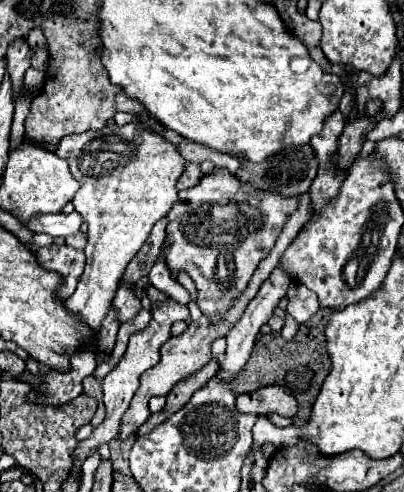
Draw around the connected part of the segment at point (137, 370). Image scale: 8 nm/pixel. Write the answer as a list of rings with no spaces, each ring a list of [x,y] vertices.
[[[168,300],[166,304],[162,306],[152,306],[152,320],[148,324],[148,328],[144,328],[142,332],[136,332],[130,336],[130,344],[128,344],[128,350],[126,354],[122,356],[122,360],[116,364],[116,368],[112,372],[108,372],[108,376],[104,378],[102,386],[104,386],[104,404],[106,404],[106,420],[94,428],[92,436],[84,442],[80,442],[78,446],[78,468],[82,470],[82,462],[84,458],[96,450],[100,446],[100,442],[110,442],[112,438],[118,436],[118,430],[120,430],[120,424],[122,424],[122,416],[124,412],[128,410],[130,406],[130,400],[134,396],[134,392],[138,390],[138,382],[140,382],[140,374],[148,368],[152,368],[158,360],[160,360],[160,346],[170,338],[170,326],[178,320],[188,320],[188,306],[184,304],[178,304],[174,300]]]

